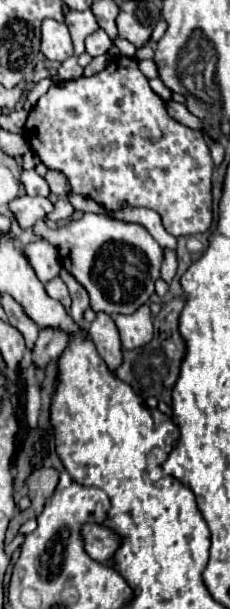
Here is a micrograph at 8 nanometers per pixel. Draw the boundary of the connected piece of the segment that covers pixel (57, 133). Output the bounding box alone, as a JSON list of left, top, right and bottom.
[23,56,213,236]

